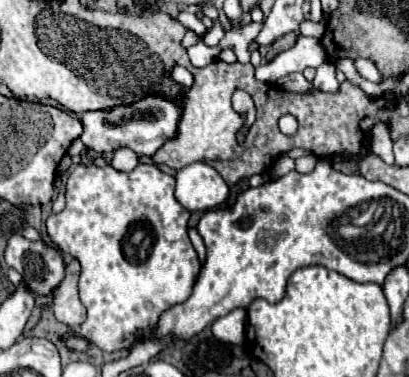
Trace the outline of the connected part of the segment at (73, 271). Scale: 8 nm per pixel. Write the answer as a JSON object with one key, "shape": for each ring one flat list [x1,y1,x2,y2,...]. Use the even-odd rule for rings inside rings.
{"shape":[[71,260,65,264,65,280,59,284,53,296,53,314,59,322,79,328,81,322,85,320,85,306,79,300,77,294,77,280,79,280,79,262]]}

